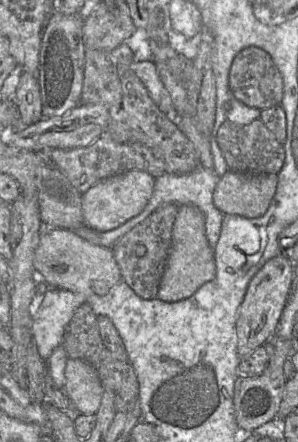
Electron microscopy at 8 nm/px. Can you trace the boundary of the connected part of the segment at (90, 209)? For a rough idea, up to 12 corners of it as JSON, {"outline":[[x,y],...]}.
{"outline":[[141,170],[82,194],[85,225],[119,227],[143,211],[155,178]]}

